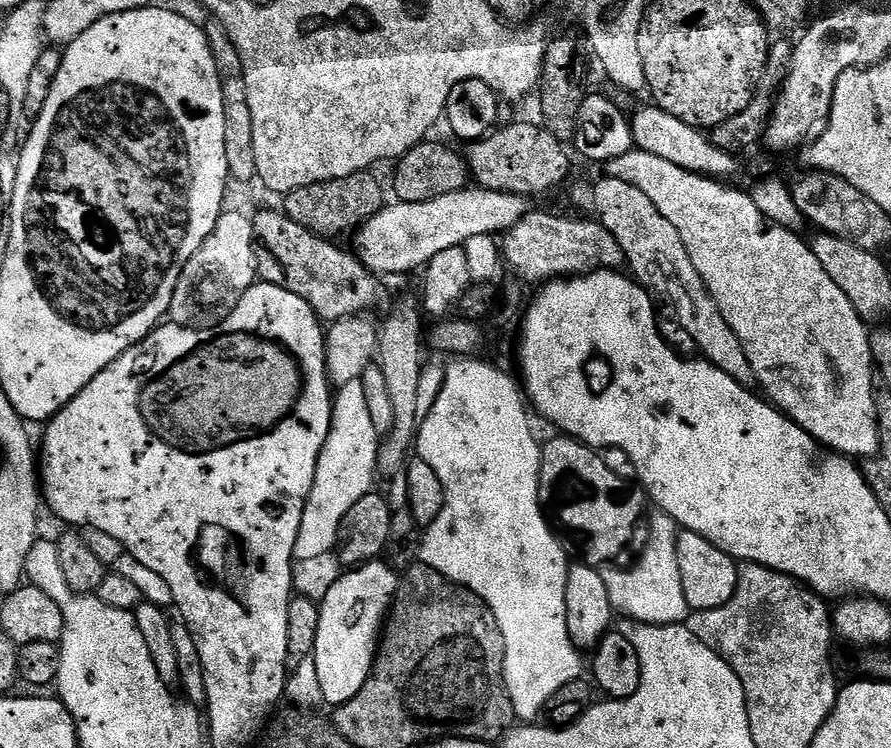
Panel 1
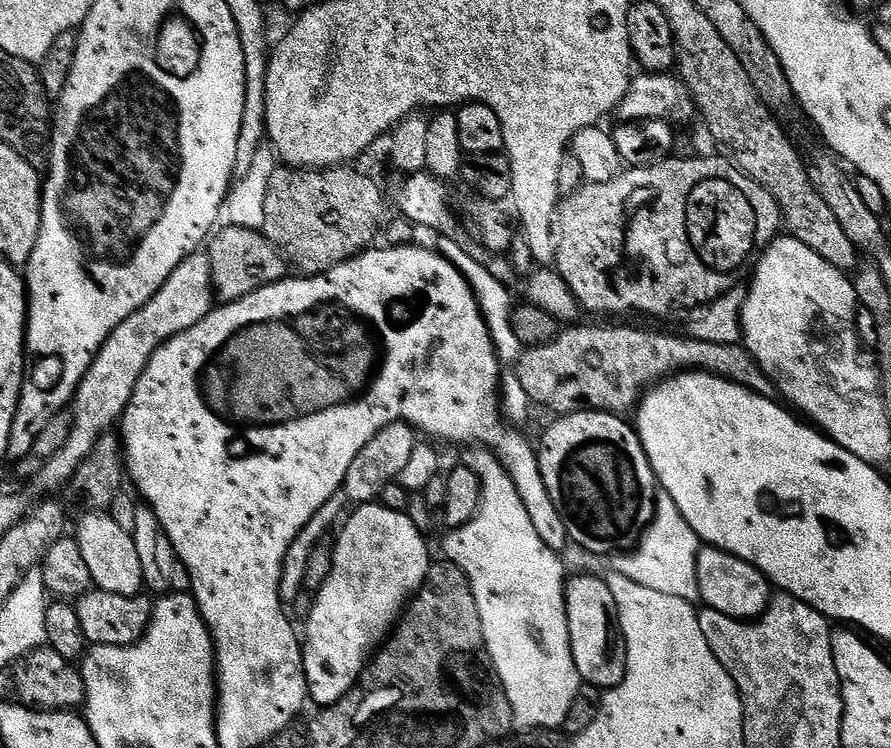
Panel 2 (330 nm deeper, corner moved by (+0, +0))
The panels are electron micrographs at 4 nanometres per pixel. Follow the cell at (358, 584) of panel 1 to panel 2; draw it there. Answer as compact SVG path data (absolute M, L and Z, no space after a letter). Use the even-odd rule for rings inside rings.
M379 502L370 504L361 504L355 509L356 513L349 518L344 524L344 529L340 532L340 537L335 537L334 551L332 554L332 569L326 578L326 582L315 593L316 601L312 604L312 613L308 616L308 633L303 633L302 647L304 649L304 677L308 679L308 695L311 703L316 706L327 706L336 704L345 696L346 693L355 686L356 681L360 679L366 665L369 663L370 657L383 645L388 639L393 628L396 627L403 611L408 607L411 599L415 596L417 590L422 586L422 582L428 573L430 563L430 555L428 556L428 544L425 533L418 530L418 526L414 526L414 522L409 518L407 512L395 512L384 507Z

